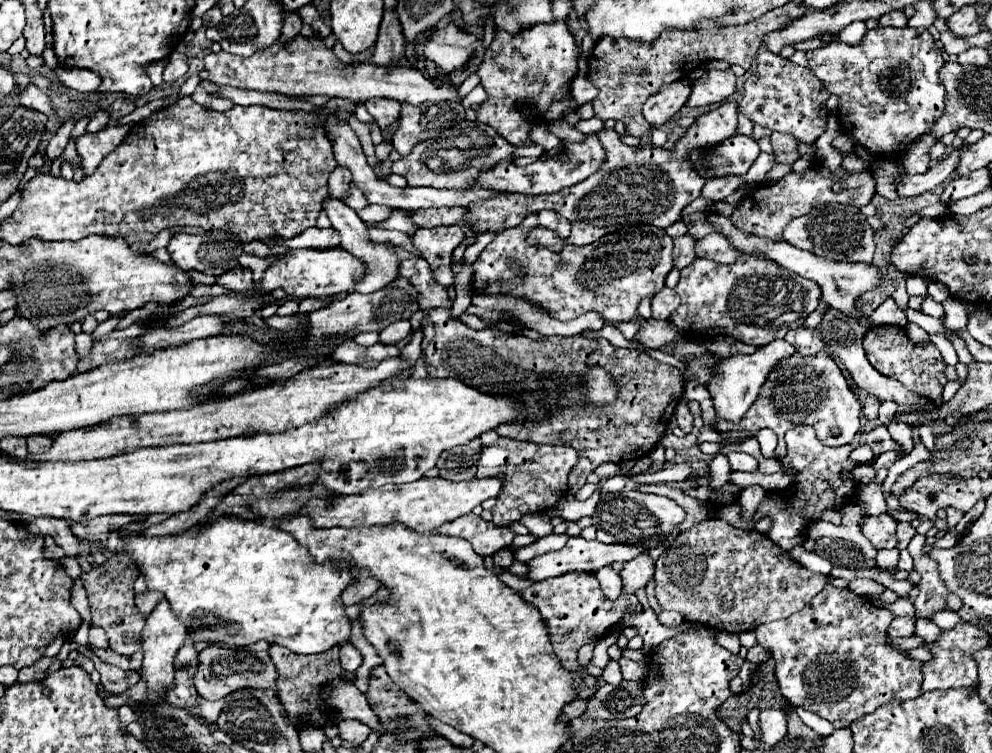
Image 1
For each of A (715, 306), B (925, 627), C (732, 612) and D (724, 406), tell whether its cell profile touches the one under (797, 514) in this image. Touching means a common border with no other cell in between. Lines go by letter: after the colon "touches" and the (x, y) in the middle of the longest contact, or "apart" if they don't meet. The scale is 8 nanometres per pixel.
A: apart
B: apart
C: touches (731, 524)
D: apart

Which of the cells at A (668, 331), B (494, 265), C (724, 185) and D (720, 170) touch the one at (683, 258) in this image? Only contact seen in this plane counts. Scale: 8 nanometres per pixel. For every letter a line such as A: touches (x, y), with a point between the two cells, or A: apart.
A: apart
B: touches (671, 254)
C: apart
D: apart

